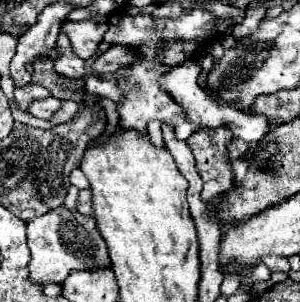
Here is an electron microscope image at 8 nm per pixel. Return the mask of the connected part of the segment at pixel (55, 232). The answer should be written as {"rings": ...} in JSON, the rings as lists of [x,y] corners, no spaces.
{"rings":[[[66,205],[28,221],[28,247],[32,253],[28,265],[30,281],[36,283],[62,283],[70,271],[90,271],[112,265],[106,241],[96,229],[96,219],[84,217]]]}

